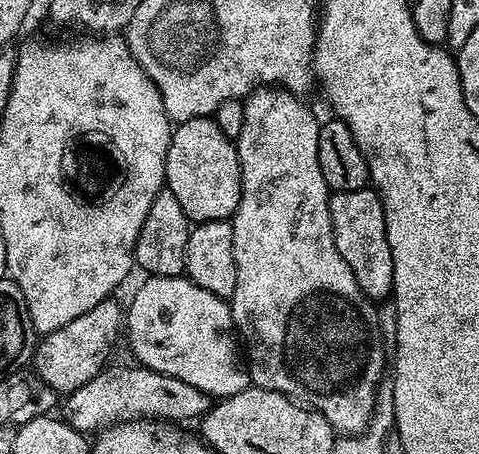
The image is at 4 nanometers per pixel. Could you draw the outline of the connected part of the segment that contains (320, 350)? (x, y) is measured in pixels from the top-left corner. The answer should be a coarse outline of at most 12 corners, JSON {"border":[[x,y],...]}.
{"border":[[258,87],[230,312],[251,384],[339,436],[388,351],[332,233],[317,119]]}

